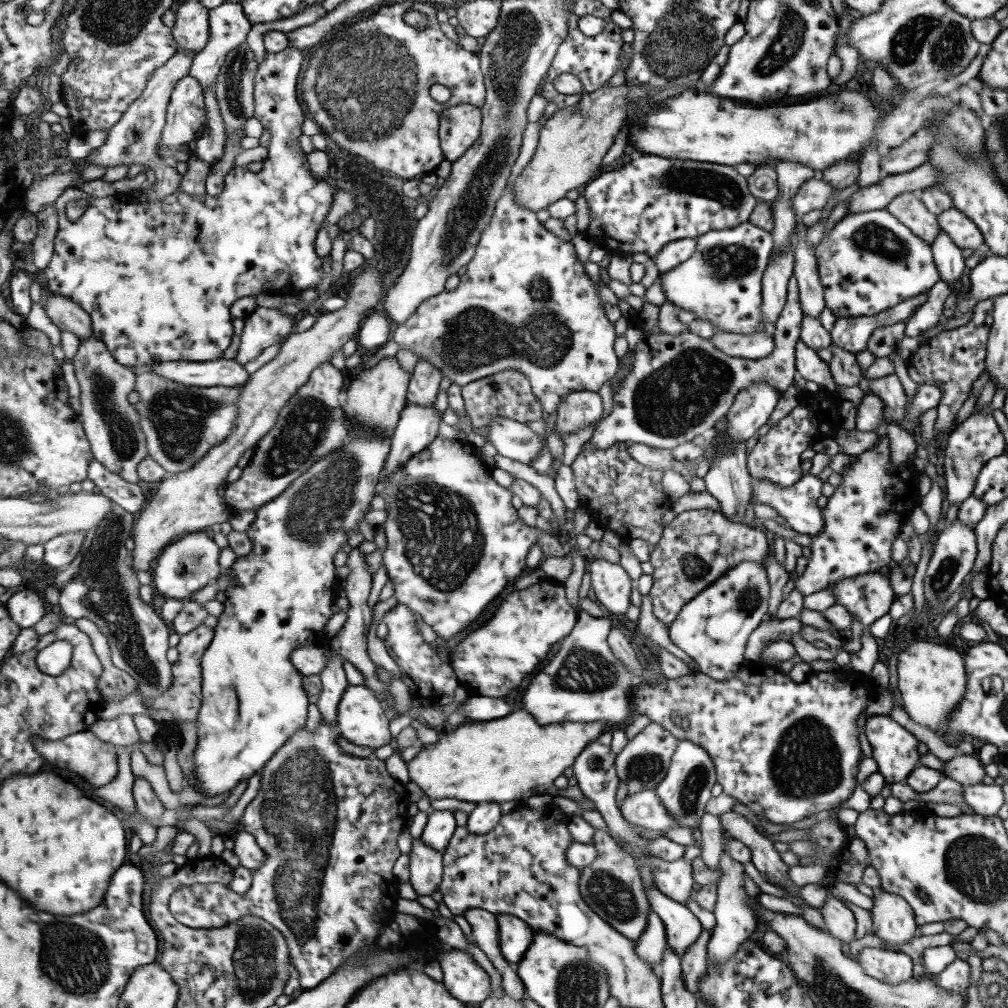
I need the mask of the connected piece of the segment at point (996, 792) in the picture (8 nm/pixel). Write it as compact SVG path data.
M975 784L975 786L963 786L963 804L973 810L973 814L991 818L997 816L999 808L1005 804L1003 800L1003 788L1001 786L985 786L985 784Z

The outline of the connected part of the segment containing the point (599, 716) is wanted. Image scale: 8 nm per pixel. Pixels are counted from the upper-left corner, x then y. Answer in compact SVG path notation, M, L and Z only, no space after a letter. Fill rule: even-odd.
M579 610L577 624L559 642L553 660L537 672L529 688L523 694L523 710L537 716L539 724L561 724L561 722L603 722L607 726L631 724L635 708L629 704L629 690L639 684L635 676L617 660L607 644L611 622L607 618L593 618Z

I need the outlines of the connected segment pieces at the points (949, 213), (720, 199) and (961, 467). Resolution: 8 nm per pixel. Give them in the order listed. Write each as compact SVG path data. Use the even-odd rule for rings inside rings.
M957 208L945 210L937 216L939 228L951 236L953 244L957 244L957 248L983 248L983 234L981 230Z
M643 154L643 156L633 156L631 162L619 166L615 172L605 172L601 170L595 178L591 178L585 188L583 188L583 198L587 200L589 204L589 228L593 228L595 236L599 236L601 240L605 240L605 244L609 244L609 230L611 230L611 248L607 246L607 250L615 250L615 252L625 252L627 248L627 254L629 252L645 252L649 258L657 256L657 252L661 252L661 248L665 248L667 244L671 242L677 242L677 240L695 240L697 236L705 236L707 232L717 232L717 230L731 230L739 224L745 224L749 222L749 216L753 212L753 208L759 204L759 200L749 192L749 184L747 184L747 178L741 176L737 172L737 168L731 168L731 166L723 166L723 164L701 164L701 162L695 162L695 160L673 160L673 158L663 158L663 156L649 156L649 154Z
M989 406L977 410L973 408L971 416L963 420L955 430L947 434L947 446L943 450L943 478L945 478L945 502L949 506L961 504L965 498L973 496L973 488L977 476L987 460L1003 456L1007 452L1007 444L993 420L993 410Z

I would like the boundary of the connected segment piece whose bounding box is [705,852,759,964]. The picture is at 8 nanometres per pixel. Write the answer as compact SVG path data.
M723 852L721 860L719 860L719 868L721 868L721 878L717 882L717 902L715 902L715 910L713 910L715 928L711 930L709 942L705 946L707 948L707 960L711 960L715 964L731 960L731 956L739 950L739 946L743 942L751 940L755 924L759 922L755 910L749 906L749 900L747 900L749 896L743 890L743 874L745 872L743 872L741 862L733 860L731 854Z

